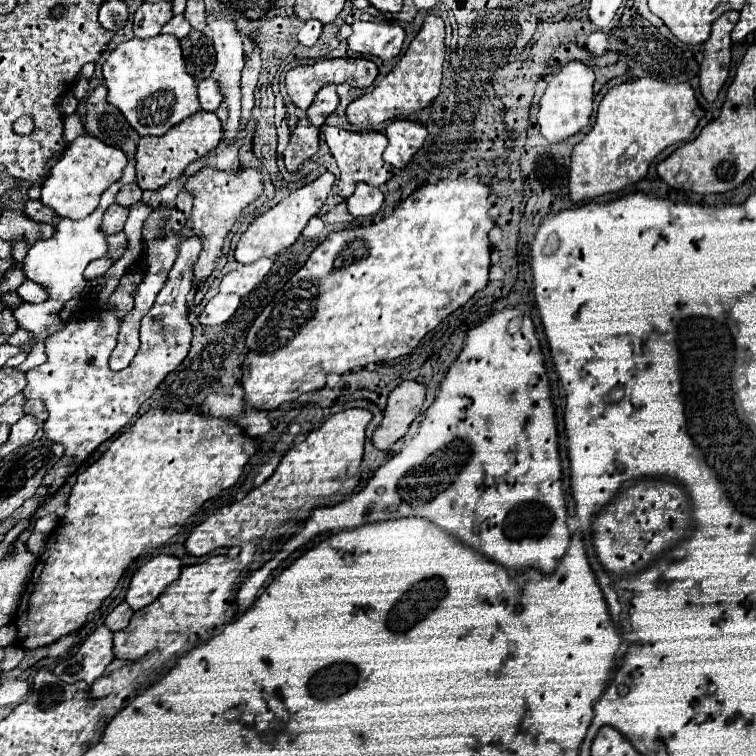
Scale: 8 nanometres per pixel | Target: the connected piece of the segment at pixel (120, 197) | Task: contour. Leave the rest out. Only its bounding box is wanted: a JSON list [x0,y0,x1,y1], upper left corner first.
[116,184,142,208]

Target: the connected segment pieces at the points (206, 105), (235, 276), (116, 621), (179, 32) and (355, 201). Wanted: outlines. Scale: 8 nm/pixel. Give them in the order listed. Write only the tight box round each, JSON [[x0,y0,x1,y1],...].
[[198,78,222,112],[220,258,272,296],[106,602,134,632],[162,14,190,38],[346,182,384,216]]

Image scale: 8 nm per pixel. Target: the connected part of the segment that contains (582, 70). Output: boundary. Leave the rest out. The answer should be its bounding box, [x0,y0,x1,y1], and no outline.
[538,62,594,144]

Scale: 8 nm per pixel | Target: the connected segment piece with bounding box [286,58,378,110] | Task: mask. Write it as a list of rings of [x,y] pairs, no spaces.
[[[336,58],[336,60],[320,60],[312,66],[296,66],[292,68],[288,74],[286,74],[286,90],[288,90],[288,96],[290,100],[306,110],[314,96],[318,94],[320,88],[324,88],[326,84],[342,84],[342,82],[348,82],[352,88],[368,88],[372,86],[372,82],[376,80],[378,72],[376,72],[376,64],[372,60],[366,60],[366,58]]]

